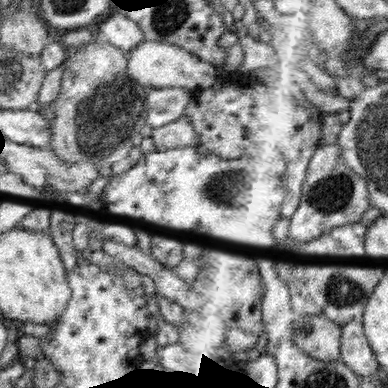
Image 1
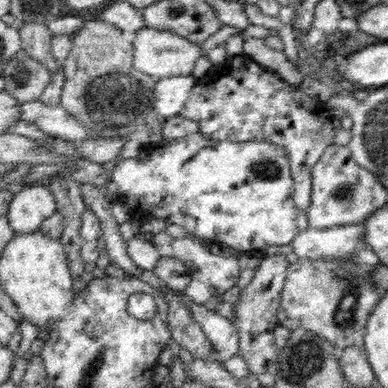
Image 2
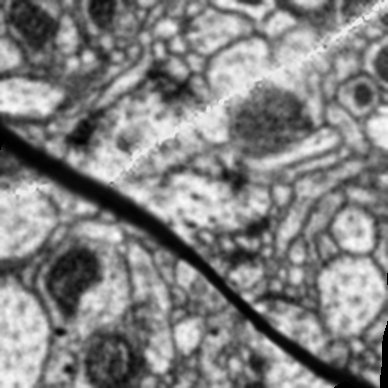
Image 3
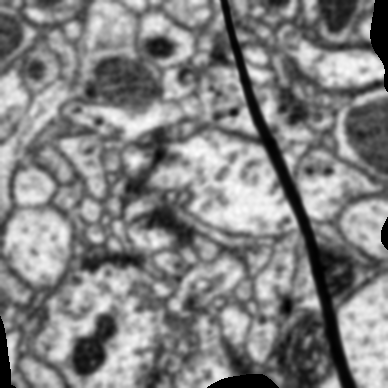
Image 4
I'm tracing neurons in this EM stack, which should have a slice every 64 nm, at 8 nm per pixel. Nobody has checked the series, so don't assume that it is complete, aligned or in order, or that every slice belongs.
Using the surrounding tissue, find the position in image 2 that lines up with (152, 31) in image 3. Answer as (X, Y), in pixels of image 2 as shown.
(240, 13)

